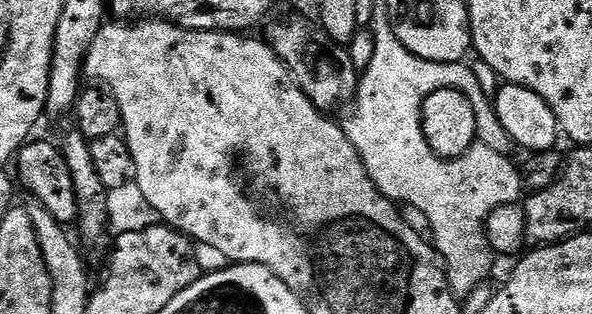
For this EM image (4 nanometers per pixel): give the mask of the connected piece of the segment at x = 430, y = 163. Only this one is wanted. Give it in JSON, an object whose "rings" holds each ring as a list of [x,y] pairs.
{"rings":[[[387,20],[376,21],[373,29],[373,60],[369,60],[366,70],[362,71],[355,101],[346,111],[348,114],[341,118],[343,131],[361,156],[367,175],[373,180],[375,187],[392,202],[404,207],[412,206],[417,213],[423,214],[428,228],[431,229],[430,241],[443,258],[443,269],[447,272],[447,282],[451,290],[456,296],[469,295],[488,281],[487,273],[491,270],[493,251],[491,242],[487,239],[487,217],[493,212],[493,208],[520,201],[519,190],[524,189],[520,171],[516,163],[514,166],[501,151],[494,150],[491,146],[474,144],[459,158],[442,158],[435,154],[426,142],[423,131],[422,108],[426,98],[438,89],[457,89],[472,100],[479,100],[483,98],[481,84],[477,76],[473,76],[466,61],[439,63],[414,55],[394,35],[391,23]]]}

